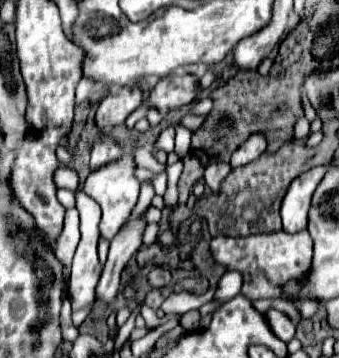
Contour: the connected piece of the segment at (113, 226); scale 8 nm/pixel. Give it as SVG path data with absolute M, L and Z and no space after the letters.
M126 152L122 158L118 158L116 162L88 174L86 182L84 182L84 192L88 196L92 196L100 208L102 208L102 220L100 220L100 236L112 240L114 234L118 234L120 226L126 222L126 218L130 216L136 200L138 200L138 192L140 192L140 182L134 178L134 158L132 152Z

